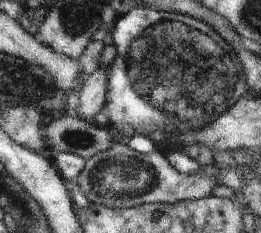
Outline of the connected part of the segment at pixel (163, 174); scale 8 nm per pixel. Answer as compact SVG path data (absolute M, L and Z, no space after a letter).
M121 139L114 142L110 150L98 152L85 160L84 168L75 181L89 203L105 204L110 208L152 203L174 204L186 199L201 199L210 195L218 185L216 178L210 178L202 172L184 176L157 149L149 153L136 152Z

